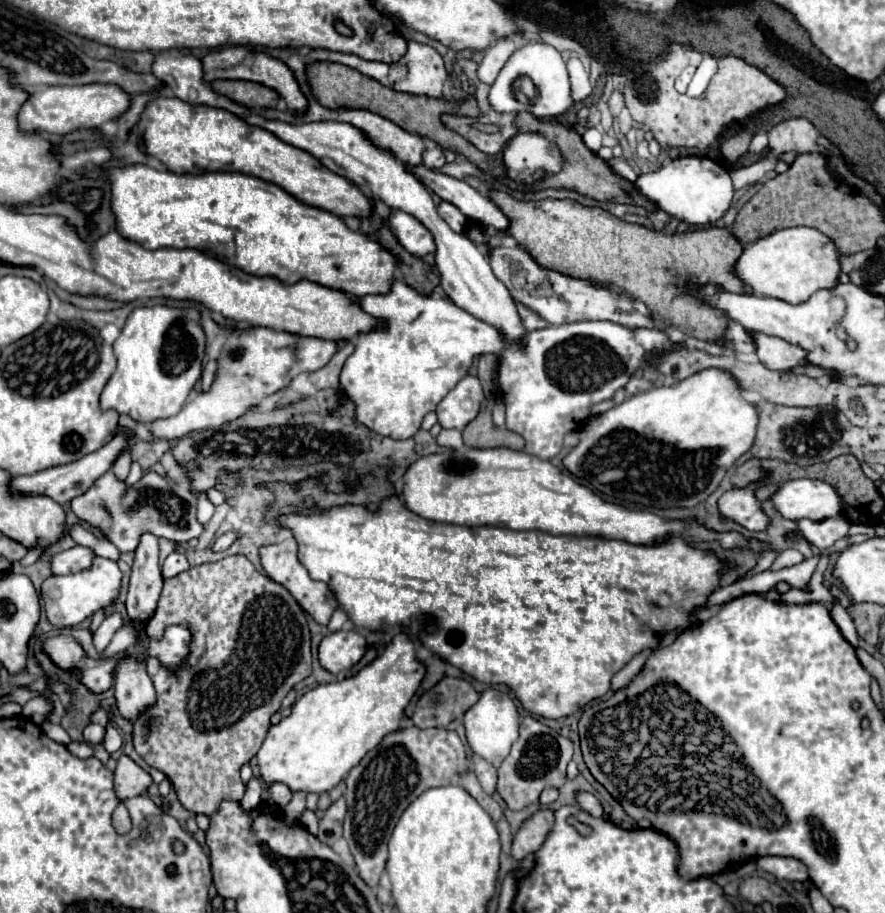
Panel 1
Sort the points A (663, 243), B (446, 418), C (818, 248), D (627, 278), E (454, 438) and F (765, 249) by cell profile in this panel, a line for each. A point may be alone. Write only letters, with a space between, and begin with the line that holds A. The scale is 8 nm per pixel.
A D
B
C F
E

